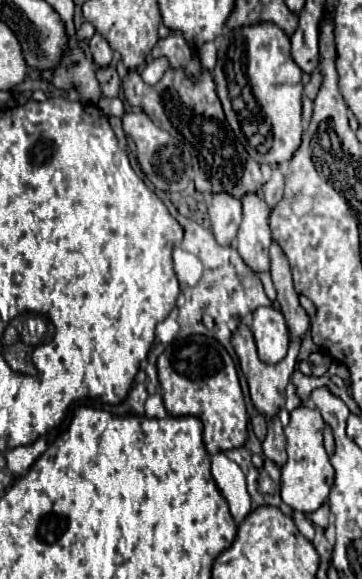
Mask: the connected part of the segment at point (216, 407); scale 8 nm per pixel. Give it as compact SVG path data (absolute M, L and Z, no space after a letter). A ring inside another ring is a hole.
M202 334L176 338L158 356L156 368L166 412L172 416L198 416L204 424L204 446L208 454L240 448L246 442L248 414L236 366L216 338Z

